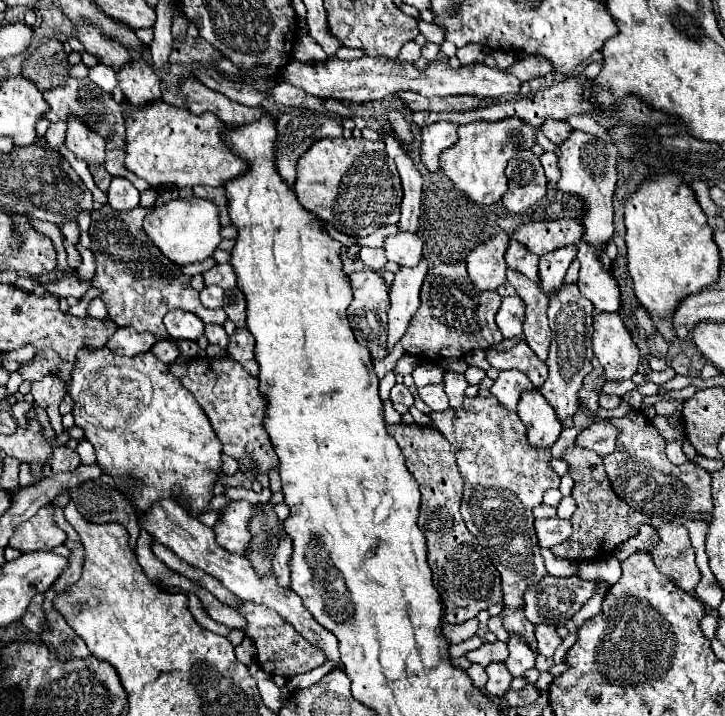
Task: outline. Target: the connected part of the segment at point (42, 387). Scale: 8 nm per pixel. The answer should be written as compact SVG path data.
M48 375L44 377L42 381L34 381L32 383L32 397L36 401L36 405L40 405L46 413L48 413L48 419L50 419L50 425L54 431L60 431L60 411L58 411L58 405L62 401L62 397L66 395L68 391L68 385L54 377L54 375Z

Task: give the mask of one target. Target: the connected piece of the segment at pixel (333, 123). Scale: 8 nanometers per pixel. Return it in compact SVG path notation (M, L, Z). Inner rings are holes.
M290 109L286 113L282 113L278 119L276 119L276 141L274 141L274 157L276 157L276 169L278 169L278 175L290 185L294 187L294 181L296 181L296 165L298 165L298 159L320 139L324 137L342 137L342 131L344 127L336 121L336 119L330 119L326 117L324 113L318 113L318 111L310 111L310 109Z

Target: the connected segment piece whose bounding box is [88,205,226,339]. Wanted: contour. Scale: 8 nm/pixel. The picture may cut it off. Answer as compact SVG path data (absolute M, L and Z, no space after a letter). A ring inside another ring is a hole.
M110 205L92 211L92 223L88 229L92 239L90 249L96 261L96 275L92 285L100 289L100 299L108 309L108 317L116 325L120 327L130 325L140 333L150 331L158 339L162 339L168 337L162 319L172 309L192 311L204 323L220 323L220 325L224 323L226 319L224 309L204 307L198 299L198 291L190 285L192 277L184 275L180 265L166 261L166 257L158 253L158 247L150 241L150 237L146 237L142 223L150 211L148 207L136 207L126 213L118 213L118 211L106 213L106 209L110 209ZM110 223L116 229L110 231Z

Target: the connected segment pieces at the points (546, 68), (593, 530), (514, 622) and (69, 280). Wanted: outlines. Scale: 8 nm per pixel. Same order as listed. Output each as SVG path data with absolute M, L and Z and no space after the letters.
M530 55L522 61L516 61L516 65L508 69L508 73L514 73L520 81L530 81L534 77L544 77L552 71L554 71L554 65L550 65L550 61L546 61L546 57L542 57L542 55Z
M572 445L564 451L562 459L568 463L568 473L574 479L572 497L576 501L576 511L572 515L572 535L562 545L552 547L552 553L562 559L572 561L590 561L594 557L600 557L600 553L612 553L620 543L634 537L642 523L652 523L650 517L644 517L644 513L632 511L618 495L612 491L610 481L604 473L602 457L598 457L594 451L582 449L578 445Z
M516 611L514 615L506 617L504 627L506 627L506 631L508 631L510 635L522 637L522 639L530 645L530 649L536 649L536 641L534 641L534 625L530 625L530 621L526 621L524 611Z
M72 273L72 275L64 275L60 281L56 281L56 283L48 283L48 285L44 285L52 295L58 295L58 297L68 297L68 295L74 295L74 297L82 297L86 291L88 291L88 287L90 287L90 283L82 283L78 277L76 277L76 273Z

